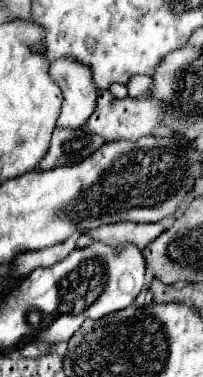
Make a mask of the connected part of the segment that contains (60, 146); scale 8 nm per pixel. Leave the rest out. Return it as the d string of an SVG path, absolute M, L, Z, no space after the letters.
M55 127L51 147L43 161L39 163L39 171L47 171L61 165L73 165L95 153L105 141L99 135L87 131L87 127L63 129Z

